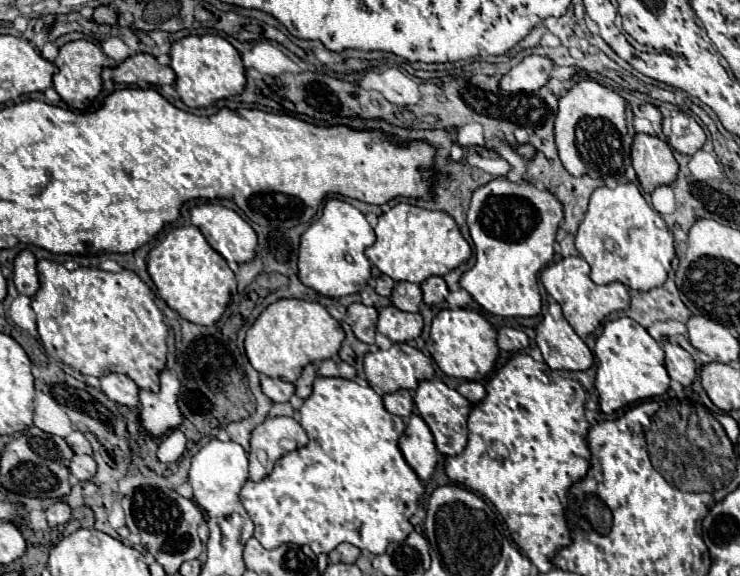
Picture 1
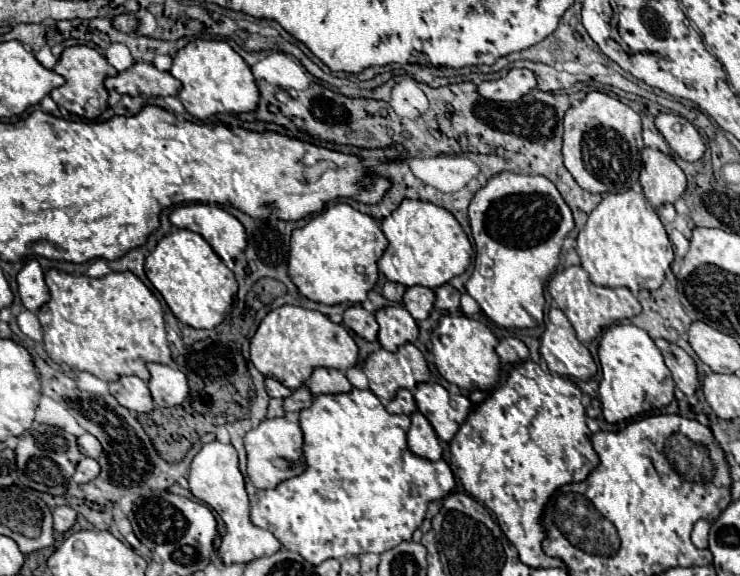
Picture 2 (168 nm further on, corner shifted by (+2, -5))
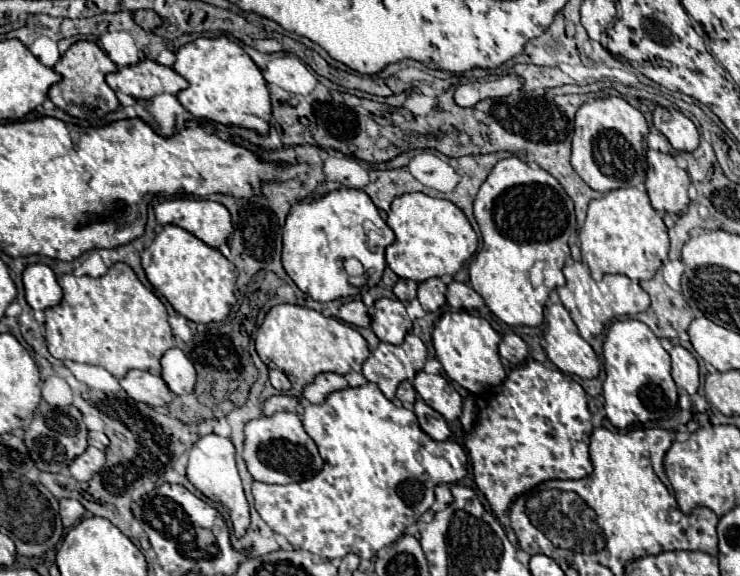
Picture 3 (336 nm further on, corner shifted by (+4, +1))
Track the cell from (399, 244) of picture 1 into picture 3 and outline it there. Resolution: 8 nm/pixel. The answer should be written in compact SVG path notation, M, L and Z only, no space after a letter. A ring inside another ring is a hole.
M403 194L393 200L387 224L395 232L395 244L387 246L387 266L399 276L425 282L437 276L453 276L475 254L477 234L459 206L449 200L431 198L427 194Z

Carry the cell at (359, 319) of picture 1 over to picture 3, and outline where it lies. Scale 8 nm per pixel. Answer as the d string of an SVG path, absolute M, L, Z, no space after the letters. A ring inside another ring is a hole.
M349 300L349 302L345 302L339 308L337 318L343 320L343 322L347 322L347 324L363 326L363 328L369 328L369 324L371 324L371 318L367 314L367 308L365 308L365 304L361 300Z

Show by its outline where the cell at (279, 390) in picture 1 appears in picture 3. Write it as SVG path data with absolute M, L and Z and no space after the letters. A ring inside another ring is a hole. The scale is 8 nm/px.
M271 370L271 372L269 372L269 380L271 380L271 384L273 384L277 390L289 390L289 388L291 388L289 378L287 378L281 370Z

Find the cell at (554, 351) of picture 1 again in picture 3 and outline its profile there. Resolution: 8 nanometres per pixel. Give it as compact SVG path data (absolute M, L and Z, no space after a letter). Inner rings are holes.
M551 304L545 314L545 352L549 360L567 374L579 378L597 378L601 362L593 348L581 338L575 322L563 304Z

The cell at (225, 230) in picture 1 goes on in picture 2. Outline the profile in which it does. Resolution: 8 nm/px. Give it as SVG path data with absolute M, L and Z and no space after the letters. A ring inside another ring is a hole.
M185 204L171 212L171 224L201 234L225 262L235 260L247 246L247 234L241 222L219 206Z

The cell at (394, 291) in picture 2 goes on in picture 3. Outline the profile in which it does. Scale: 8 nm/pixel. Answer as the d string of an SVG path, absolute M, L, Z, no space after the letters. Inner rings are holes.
M401 278L401 280L395 284L393 292L395 292L395 296L397 296L401 302L409 302L409 300L413 300L413 298L417 296L417 286L419 286L417 282Z

